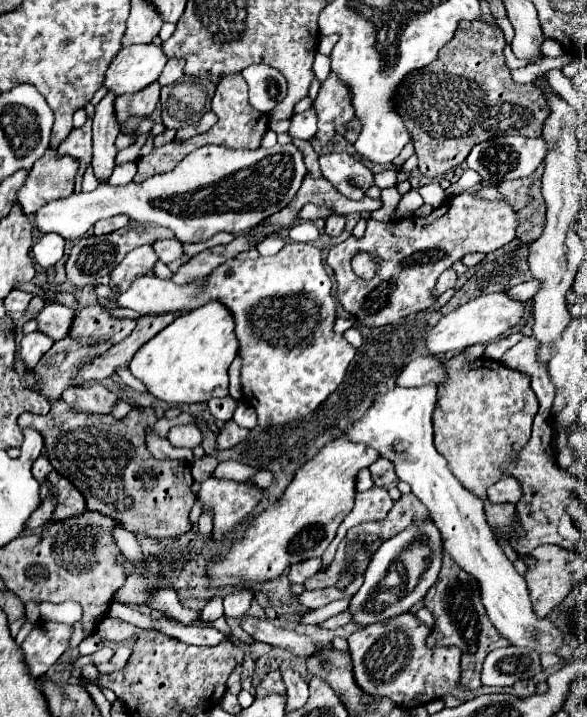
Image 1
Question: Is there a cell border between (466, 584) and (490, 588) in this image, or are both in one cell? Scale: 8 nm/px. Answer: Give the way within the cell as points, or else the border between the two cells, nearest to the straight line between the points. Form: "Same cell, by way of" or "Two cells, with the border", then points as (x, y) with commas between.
Two cells, with the border (444, 552), (453, 558), (466, 573), (472, 574), (478, 580), (483, 606), (485, 606), (489, 620), (496, 628)

